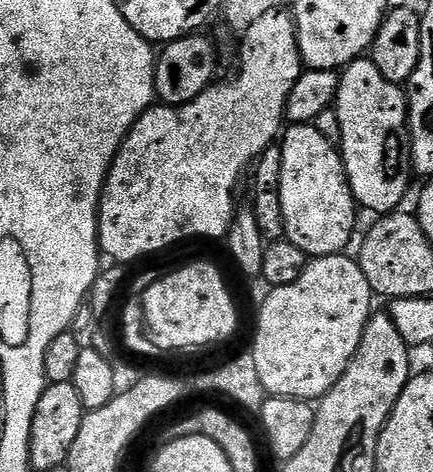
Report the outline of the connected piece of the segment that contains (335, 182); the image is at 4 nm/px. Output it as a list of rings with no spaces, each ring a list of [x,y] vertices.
[[[290,124],[281,137],[280,147],[282,149],[280,202],[286,227],[285,239],[300,246],[300,250],[304,250],[310,258],[345,253],[350,239],[354,236],[354,227],[358,224],[360,205],[350,189],[342,154],[336,147],[335,141],[324,138],[324,134],[320,134],[320,130],[313,124]]]

